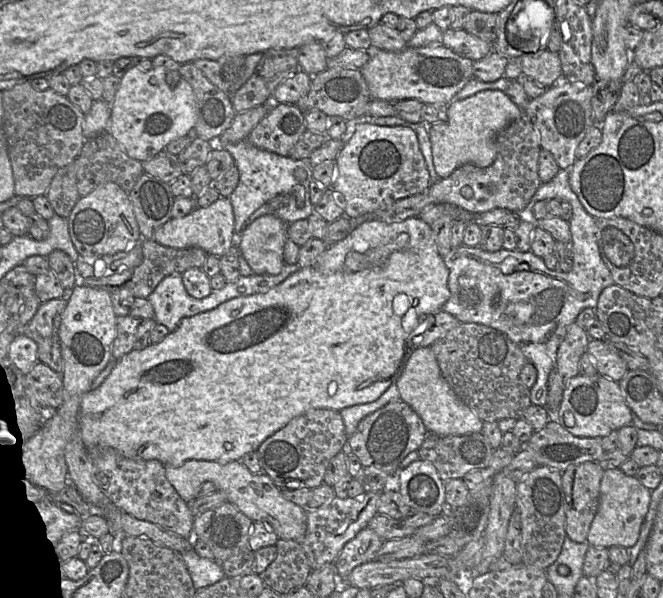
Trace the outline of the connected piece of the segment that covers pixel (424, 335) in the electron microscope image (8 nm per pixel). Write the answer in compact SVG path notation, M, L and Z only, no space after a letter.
M442 310L435 314L426 315L423 321L408 334L407 345L414 350L430 347L459 324L456 317Z

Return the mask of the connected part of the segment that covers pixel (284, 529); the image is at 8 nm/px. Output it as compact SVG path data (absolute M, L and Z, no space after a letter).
M188 460L179 467L165 465L166 477L180 497L187 503L198 497L205 482L213 482L218 491L224 492L227 502L249 517L253 522L261 521L273 530L279 539L301 543L307 529L307 509L286 499L266 474L253 474L241 461L220 464L215 461Z

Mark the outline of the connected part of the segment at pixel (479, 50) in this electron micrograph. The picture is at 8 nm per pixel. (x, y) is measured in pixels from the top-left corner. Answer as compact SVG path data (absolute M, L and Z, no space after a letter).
M462 28L444 31L441 44L472 61L482 59L493 51L493 43L483 41Z

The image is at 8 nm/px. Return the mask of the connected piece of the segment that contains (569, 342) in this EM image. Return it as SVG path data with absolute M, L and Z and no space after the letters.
M572 323L559 345L556 355L556 367L563 381L564 389L567 382L577 375L581 356L586 352L590 338L587 331Z

